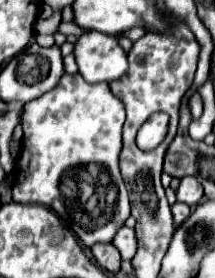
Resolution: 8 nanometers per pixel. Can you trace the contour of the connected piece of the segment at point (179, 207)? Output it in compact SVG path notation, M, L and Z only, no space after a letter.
M174 203L174 205L172 205L174 223L176 223L176 225L180 225L180 223L190 215L190 211L192 211L192 207L188 207L188 205L184 205L184 203Z

